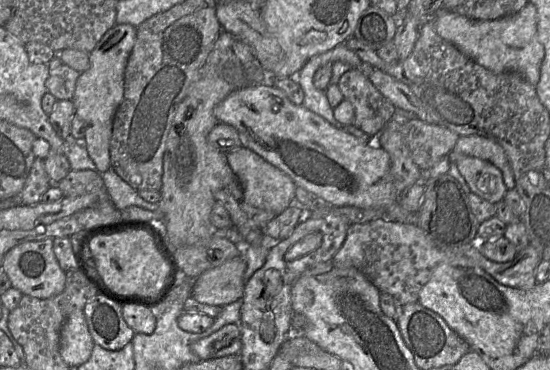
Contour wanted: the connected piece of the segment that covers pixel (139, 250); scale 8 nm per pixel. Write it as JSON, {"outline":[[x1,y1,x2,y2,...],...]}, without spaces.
{"outline":[[130,229,112,235,99,235,89,244,98,274,104,283,120,294,137,294,147,298,159,296,165,289,170,266,157,250,152,236,142,229]]}

